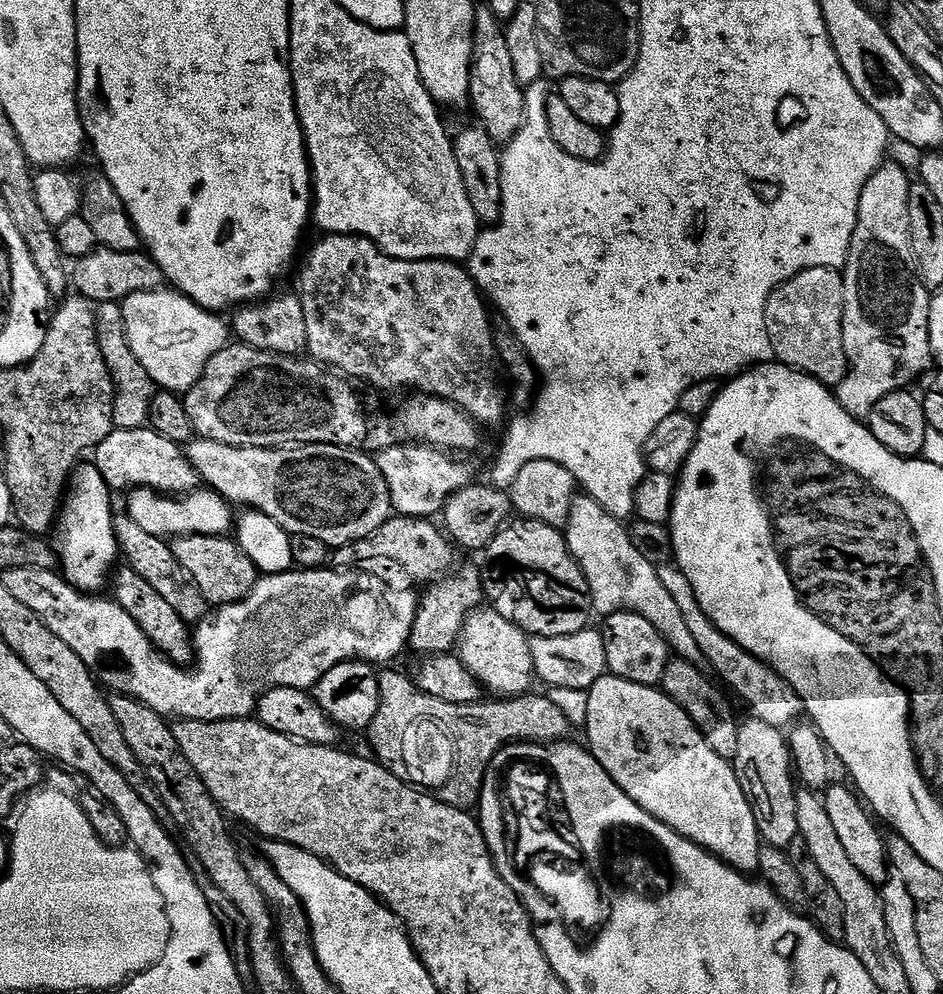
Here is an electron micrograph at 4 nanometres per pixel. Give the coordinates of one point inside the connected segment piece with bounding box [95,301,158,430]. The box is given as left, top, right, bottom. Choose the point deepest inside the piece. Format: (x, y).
(135, 390)

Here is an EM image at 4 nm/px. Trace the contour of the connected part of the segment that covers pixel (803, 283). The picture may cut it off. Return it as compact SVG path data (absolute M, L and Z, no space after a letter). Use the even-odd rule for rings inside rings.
M807 268L778 286L766 302L766 334L776 360L823 384L841 384L848 373L842 342L843 313L844 278L837 269Z

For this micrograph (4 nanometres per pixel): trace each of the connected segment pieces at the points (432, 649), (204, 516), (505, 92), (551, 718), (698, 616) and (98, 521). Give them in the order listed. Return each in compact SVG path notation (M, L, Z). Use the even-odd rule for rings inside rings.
M461 567L427 589L424 601L419 601L412 623L411 651L421 652L421 657L443 656L457 647L460 631L473 612L485 603L484 581L481 573Z
M138 488L128 497L130 498L126 514L142 530L146 530L146 534L154 534L161 538L194 535L227 537L234 528L233 509L228 501L223 500L211 490L198 490L183 498L169 498L167 495L157 494L148 488Z
M487 6L477 7L474 22L474 54L470 74L470 108L476 111L479 127L490 134L498 146L506 146L518 134L524 121L525 89L514 78L510 46L506 46L505 25Z
M384 672L379 673L381 686L381 705L378 706L378 712L374 716L371 725L366 729L368 744L372 747L371 755L386 770L390 770L402 782L406 782L412 788L420 788L420 756L424 760L432 760L432 764L441 773L450 772L450 758L452 746L450 738L458 734L474 734L474 744L486 744L486 752L482 752L480 760L480 773L487 777L494 762L484 760L497 759L500 751L507 746L519 744L554 744L564 742L569 739L570 725L565 714L558 710L554 703L546 694L525 694L515 698L490 698L485 702L479 702L468 705L451 705L450 702L442 702L439 698L432 698L429 694L423 692L416 684L411 675L404 672Z
M671 567L659 569L662 586L666 586L666 591L669 592L670 598L674 598L678 610L682 610L682 619L686 621L686 627L690 629L694 642L698 642L698 650L702 650L707 667L729 689L732 687L748 703L748 708L752 711L750 713L755 719L770 722L770 726L781 730L795 725L801 719L802 705L800 695L794 690L794 686L790 686L790 682L782 679L776 671L768 664L763 664L754 654L742 650L742 646L738 646L738 642L734 642L729 636L722 634L722 630L718 630L718 626L714 626L714 622L710 622L710 618L706 618L702 606L698 606L698 598L694 594L694 586L690 586L690 578L686 578L686 574L682 574L680 567Z
M81 462L72 469L67 492L54 525L54 551L64 579L85 594L103 593L100 591L107 584L109 587L110 577L121 559L112 497L114 492L99 474L95 463Z

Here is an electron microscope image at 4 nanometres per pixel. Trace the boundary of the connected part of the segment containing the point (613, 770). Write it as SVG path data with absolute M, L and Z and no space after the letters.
M611 674L598 678L598 682L594 682L594 686L587 689L587 694L589 696L589 716L586 725L586 732L588 732L586 744L593 758L603 766L606 774L610 774L610 778L614 778L616 785L631 800L638 802L638 806L642 806L642 810L646 810L646 814L656 818L660 826L673 828L681 836L679 838L681 841L692 840L699 848L706 849L707 852L712 853L712 855L730 865L731 868L735 868L738 872L745 874L755 873L760 866L762 841L760 839L760 831L758 830L758 822L754 818L754 810L742 790L740 779L736 777L735 767L726 758L714 754L714 749L710 747L710 742L706 742L706 738L700 733L698 726L694 726L694 722L686 714L686 710L682 710L682 706L678 706L678 702L674 702L659 687L651 688L650 686L642 686L634 682L626 682L622 678Z

